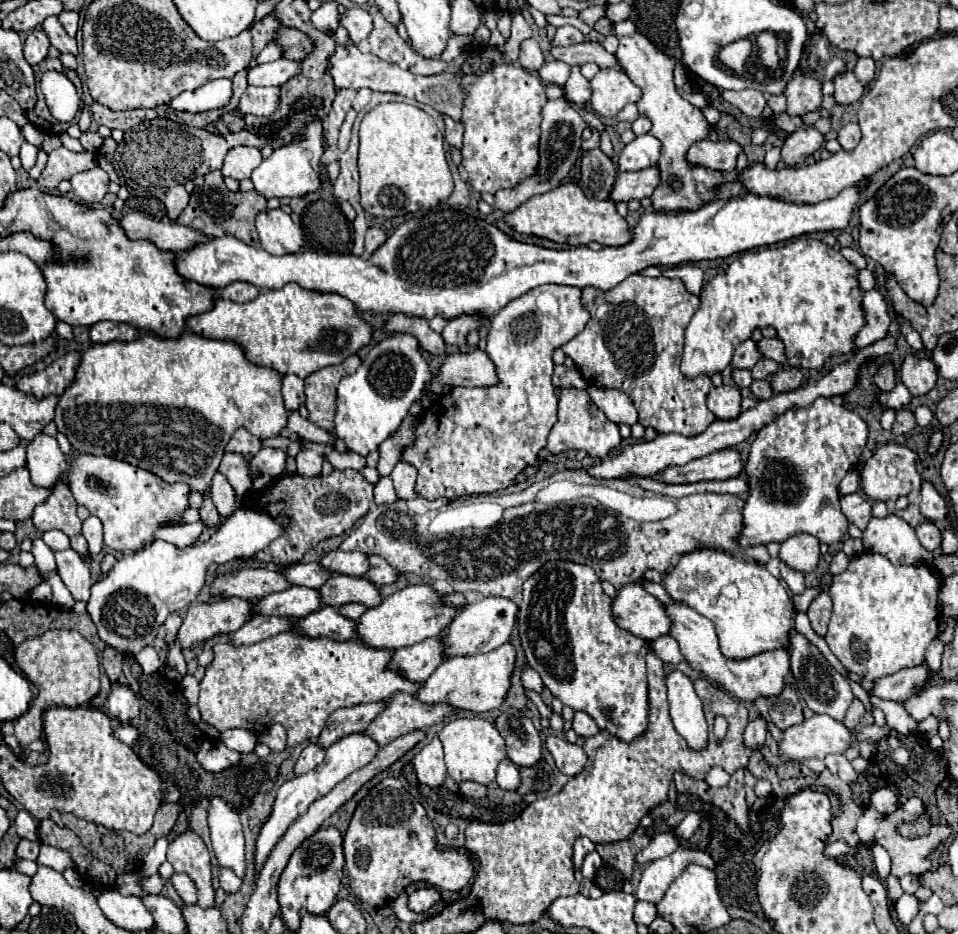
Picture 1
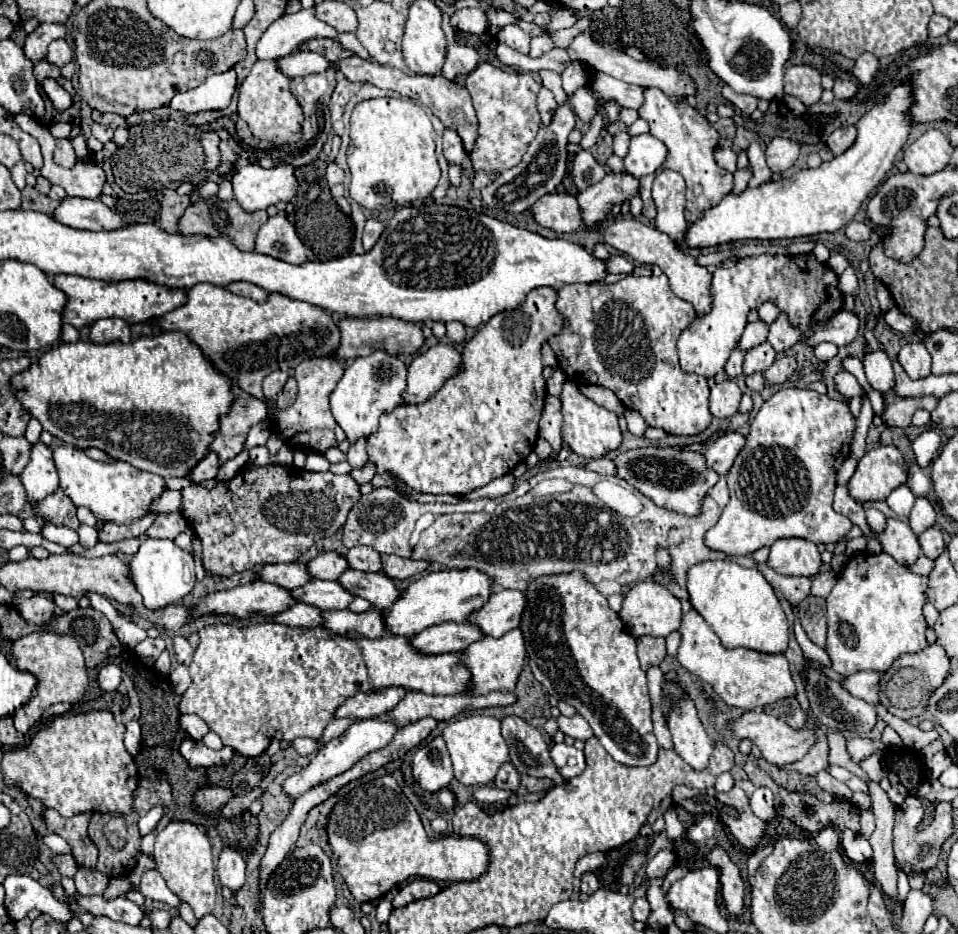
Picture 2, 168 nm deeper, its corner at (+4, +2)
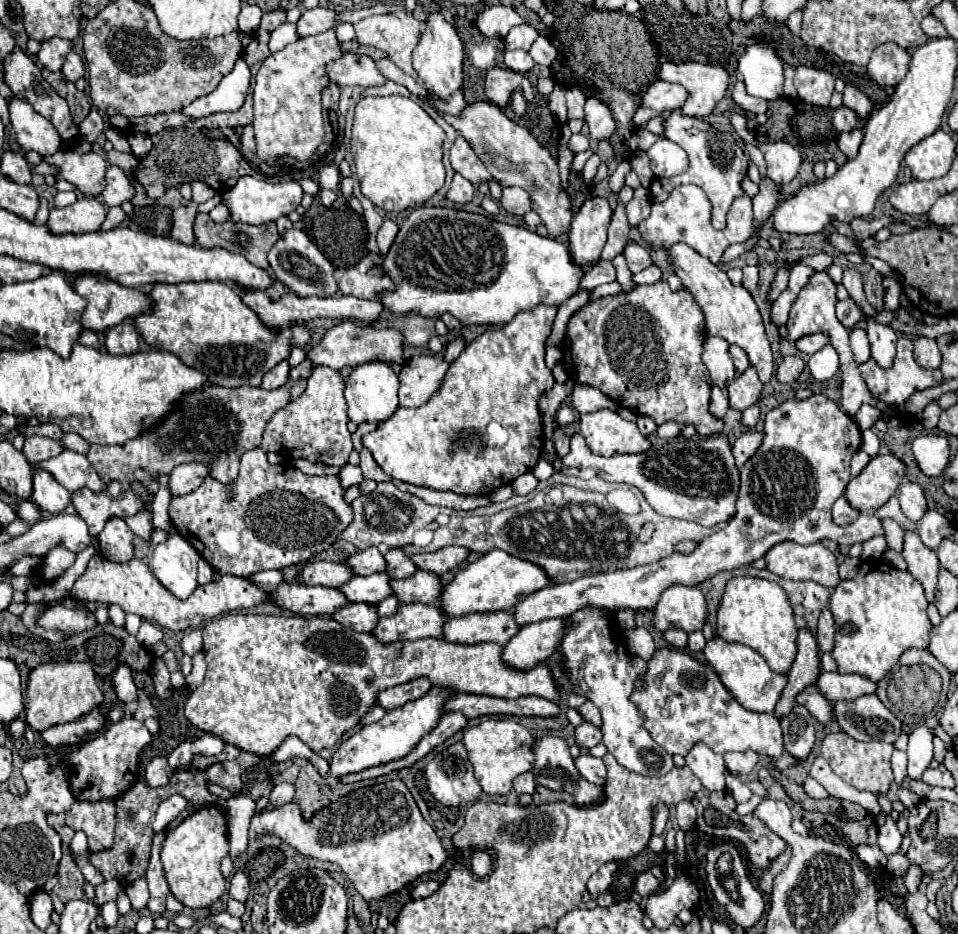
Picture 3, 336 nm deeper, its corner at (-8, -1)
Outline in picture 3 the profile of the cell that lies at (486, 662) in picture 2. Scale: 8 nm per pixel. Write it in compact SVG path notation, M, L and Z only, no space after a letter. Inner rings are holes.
M546 619L522 627L504 647L504 663L518 671L530 671L546 661L562 641L566 619Z

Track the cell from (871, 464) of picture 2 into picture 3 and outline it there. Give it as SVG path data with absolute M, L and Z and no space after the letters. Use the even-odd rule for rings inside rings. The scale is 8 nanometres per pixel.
M876 455L846 487L848 503L858 511L882 507L906 477L908 467L896 455Z

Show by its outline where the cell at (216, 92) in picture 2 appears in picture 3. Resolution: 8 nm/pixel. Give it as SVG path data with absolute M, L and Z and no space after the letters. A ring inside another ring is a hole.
M238 59L234 69L228 75L224 75L224 79L212 93L198 97L188 107L184 107L182 113L198 119L220 111L238 111L246 99L248 87L250 87L250 69L242 59Z

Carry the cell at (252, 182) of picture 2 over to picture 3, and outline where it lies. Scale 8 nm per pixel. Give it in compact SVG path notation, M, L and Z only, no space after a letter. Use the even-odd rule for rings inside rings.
M244 175L238 179L238 183L226 191L222 197L230 205L230 219L236 223L250 223L250 225L262 225L268 221L276 221L282 215L288 215L294 211L302 201L302 187L296 181L280 181L280 183L268 183L266 179L256 179L250 175Z

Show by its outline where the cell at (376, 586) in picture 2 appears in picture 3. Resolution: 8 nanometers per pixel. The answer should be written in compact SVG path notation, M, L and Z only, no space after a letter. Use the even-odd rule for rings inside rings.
M416 571L408 579L390 579L394 595L400 603L434 605L440 595L440 579L428 571Z

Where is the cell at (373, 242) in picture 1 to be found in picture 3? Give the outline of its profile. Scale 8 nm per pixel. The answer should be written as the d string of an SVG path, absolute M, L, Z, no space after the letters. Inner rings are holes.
M384 219L382 227L378 231L378 249L380 249L380 255L388 253L390 245L392 245L392 241L396 237L396 233L398 233L398 225L394 221L390 221L390 219Z

